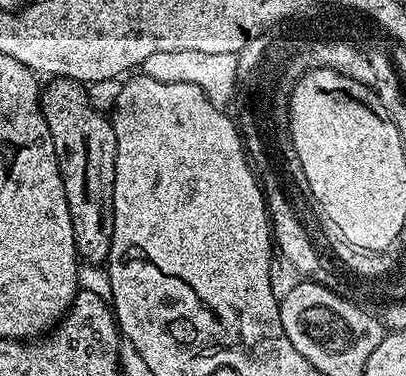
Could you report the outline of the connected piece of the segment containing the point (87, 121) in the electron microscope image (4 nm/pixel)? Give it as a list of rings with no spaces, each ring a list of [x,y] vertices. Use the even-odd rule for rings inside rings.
[[[68,77],[48,80],[41,89],[41,104],[45,123],[49,123],[49,135],[53,135],[79,260],[88,265],[102,266],[113,247],[113,187],[117,159],[115,128],[104,114],[96,111],[93,103],[89,103],[86,88]]]

